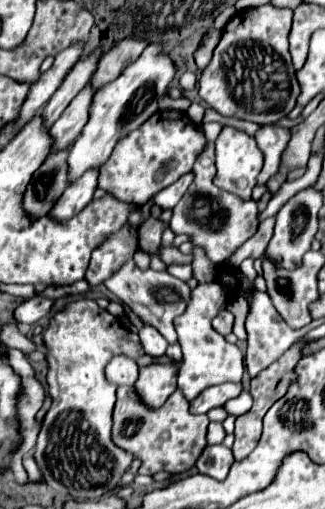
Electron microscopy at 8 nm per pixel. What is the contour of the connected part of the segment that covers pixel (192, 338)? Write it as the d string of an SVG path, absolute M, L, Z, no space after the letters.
M204 283L190 291L190 303L184 315L180 315L174 325L178 333L178 343L182 347L184 359L178 369L178 389L182 395L192 401L196 395L200 395L206 387L234 381L240 383L244 375L244 355L236 345L230 345L220 333L212 329L212 319L218 315L220 309L226 307L226 295L222 293L218 283Z

